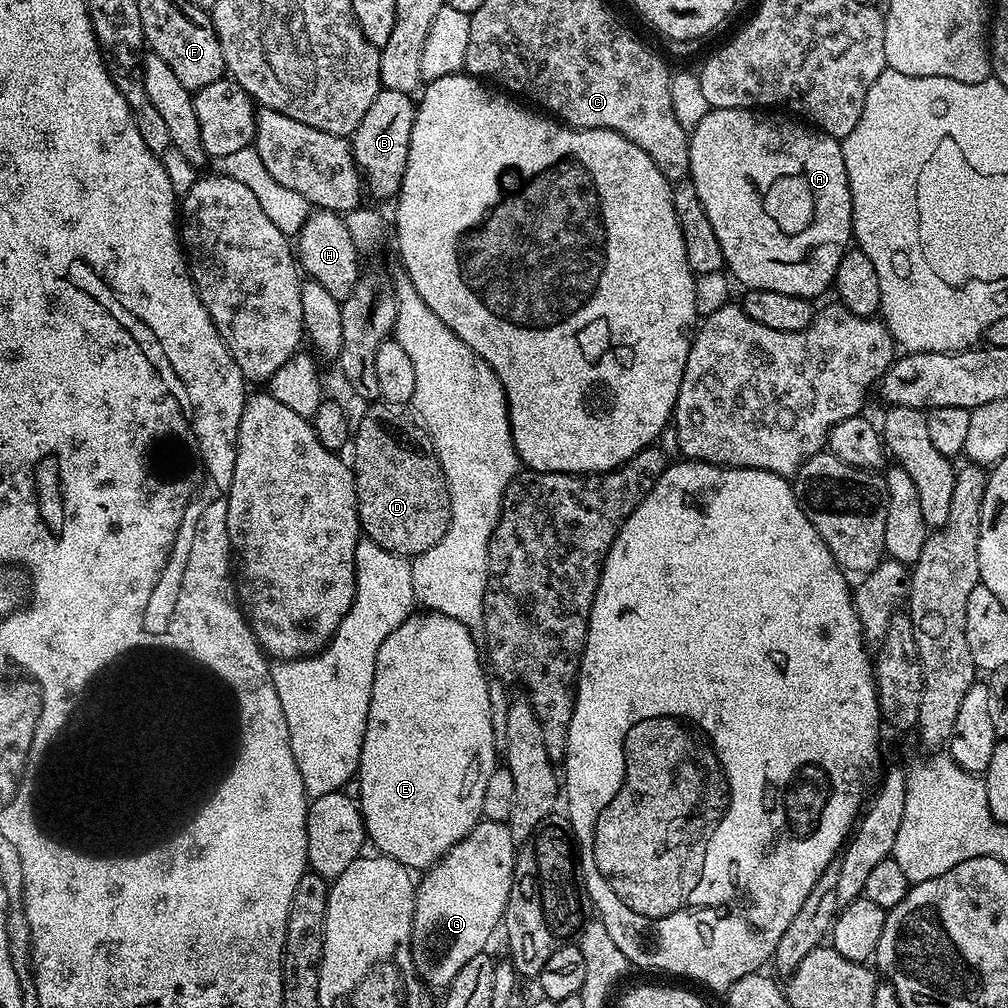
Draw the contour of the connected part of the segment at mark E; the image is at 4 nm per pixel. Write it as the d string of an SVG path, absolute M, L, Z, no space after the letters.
M413 614L405 618L402 626L382 642L382 650L378 650L378 662L374 666L374 686L370 694L370 710L366 718L366 734L362 742L360 755L360 796L358 807L360 817L364 819L364 830L377 853L389 856L405 864L409 870L427 870L439 862L455 844L460 844L470 834L474 825L480 823L484 811L482 798L486 795L486 782L490 774L498 766L498 728L492 725L492 696L488 693L488 680L484 677L485 665L482 663L482 652L473 629L467 628L454 618L446 618L435 614Z

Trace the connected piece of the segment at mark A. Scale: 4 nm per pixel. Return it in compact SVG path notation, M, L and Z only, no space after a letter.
M714 108L705 114L695 128L691 129L688 138L690 150L690 178L698 190L698 198L702 198L702 210L706 210L706 218L710 218L710 226L714 226L714 235L718 237L718 246L722 246L724 267L731 279L744 284L745 289L778 290L778 294L794 294L805 298L817 298L824 291L833 287L838 270L838 262L842 262L844 253L853 243L852 234L852 195L850 182L846 174L846 162L840 149L841 141L830 138L819 130L810 130L804 122L792 120L759 120L755 111L747 108Z

